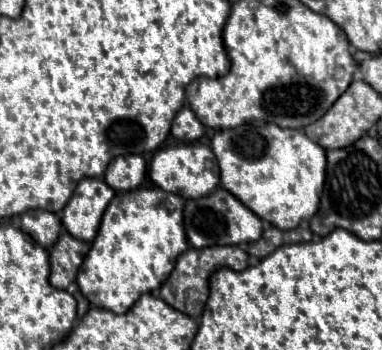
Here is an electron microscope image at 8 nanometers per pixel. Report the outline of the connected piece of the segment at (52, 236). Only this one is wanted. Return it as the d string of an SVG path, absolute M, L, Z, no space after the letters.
M29 210L21 214L21 230L29 234L39 246L51 248L59 238L61 220L47 210Z

